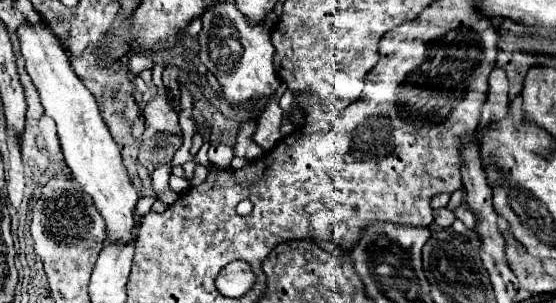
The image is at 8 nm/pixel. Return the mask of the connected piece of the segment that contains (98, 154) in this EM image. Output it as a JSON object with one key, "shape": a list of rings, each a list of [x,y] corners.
{"shape":[[[42,19],[38,25],[32,25],[28,21],[22,23],[18,27],[18,39],[22,45],[22,57],[26,61],[26,71],[40,93],[44,113],[56,121],[58,139],[62,143],[64,159],[72,171],[72,177],[88,195],[92,195],[98,211],[102,211],[108,239],[128,241],[134,227],[132,209],[140,197],[128,179],[118,145],[112,139],[106,123],[102,121],[96,99],[74,73],[70,59],[60,41],[56,41],[56,35],[52,33],[48,21]]]}

